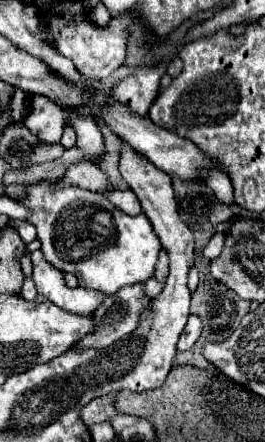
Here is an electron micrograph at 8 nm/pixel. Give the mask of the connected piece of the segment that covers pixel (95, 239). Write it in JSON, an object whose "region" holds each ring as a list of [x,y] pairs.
{"region":[[[46,181],[30,185],[28,199],[22,203],[32,209],[28,221],[36,225],[42,253],[56,269],[76,275],[80,287],[106,295],[154,277],[162,245],[144,213],[130,217],[94,191],[78,187],[52,191],[50,185]]]}

